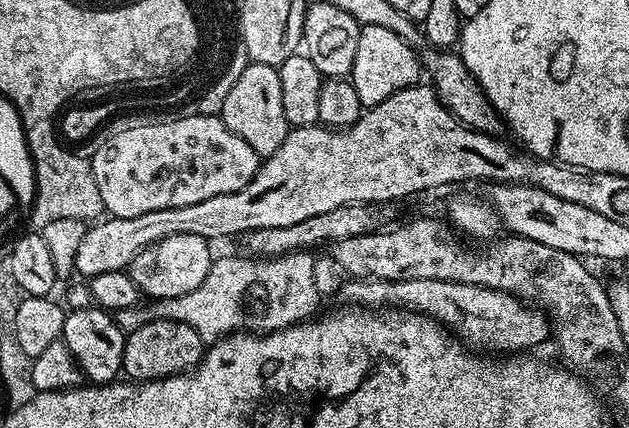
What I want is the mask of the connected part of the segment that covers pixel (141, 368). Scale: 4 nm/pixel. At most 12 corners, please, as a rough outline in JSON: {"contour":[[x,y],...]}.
{"contour":[[162,317],[126,334],[123,373],[136,383],[188,372],[205,343]]}

